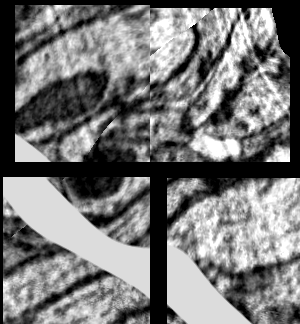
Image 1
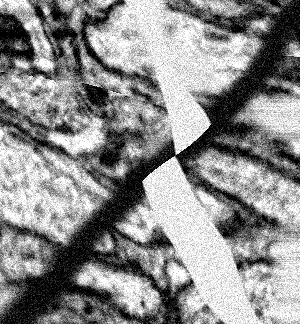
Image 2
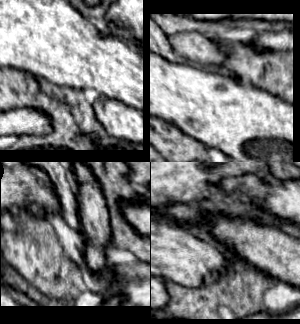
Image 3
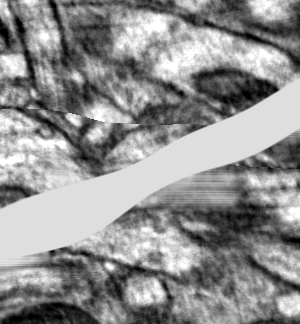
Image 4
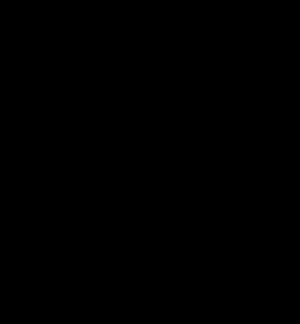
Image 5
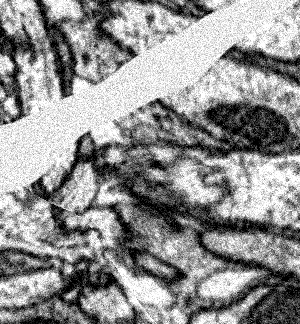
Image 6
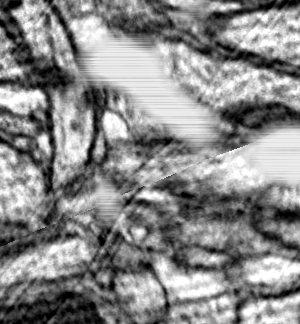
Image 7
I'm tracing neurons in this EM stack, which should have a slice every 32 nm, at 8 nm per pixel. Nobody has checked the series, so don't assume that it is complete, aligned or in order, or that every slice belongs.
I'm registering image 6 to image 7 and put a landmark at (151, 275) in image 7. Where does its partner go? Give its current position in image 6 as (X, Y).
(118, 293)

